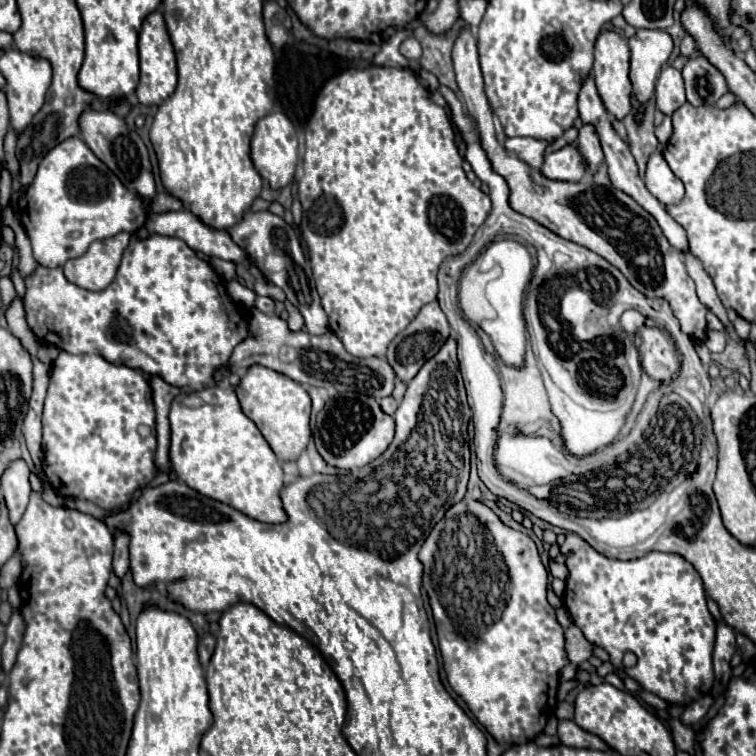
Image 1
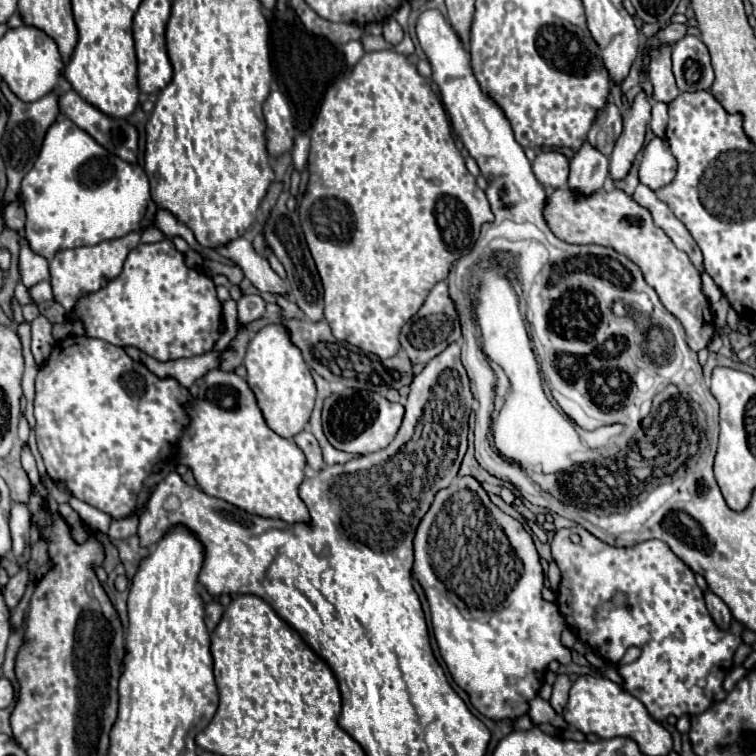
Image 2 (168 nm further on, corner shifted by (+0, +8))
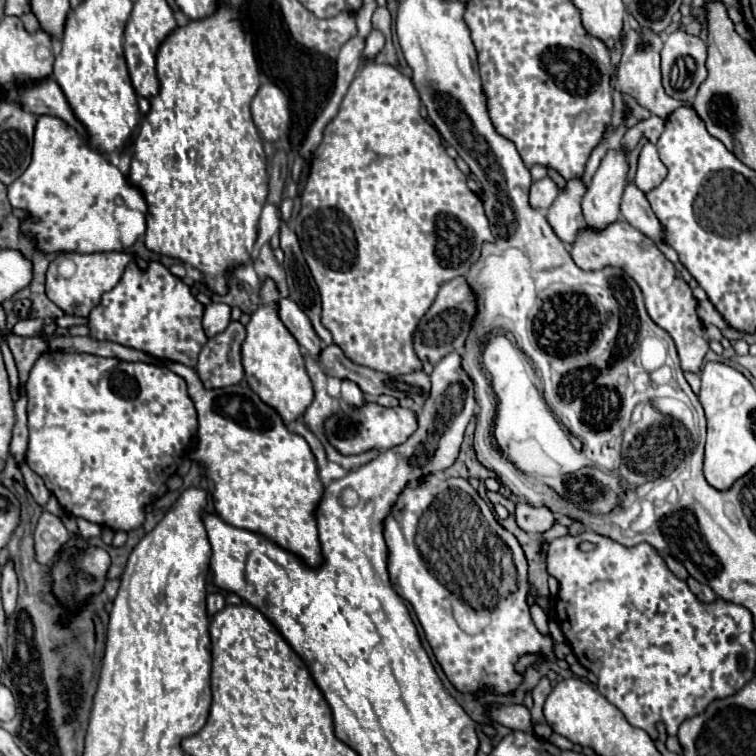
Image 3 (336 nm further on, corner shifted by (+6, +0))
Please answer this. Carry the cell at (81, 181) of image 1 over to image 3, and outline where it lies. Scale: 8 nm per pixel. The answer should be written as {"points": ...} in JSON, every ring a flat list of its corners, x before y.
{"points":[[43,115,35,125,33,157,27,171,9,185,9,203,23,209,27,217,21,221,21,233,35,241,39,253,99,253,99,251,125,251,141,235,145,235,145,211,147,203,143,193,131,185,131,181,109,163,97,149,89,147,79,133,63,119]]}

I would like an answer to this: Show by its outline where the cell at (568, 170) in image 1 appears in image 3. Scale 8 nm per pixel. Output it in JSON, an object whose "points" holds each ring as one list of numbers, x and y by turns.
{"points":[[543,177,543,179,539,179,539,181,533,181,533,185,531,185,531,195,529,195,529,203,531,203,535,209,543,209,543,211,545,211,545,209,555,201,557,193,559,193,559,189,557,189,557,185,553,183,553,179,551,179,551,177]]}

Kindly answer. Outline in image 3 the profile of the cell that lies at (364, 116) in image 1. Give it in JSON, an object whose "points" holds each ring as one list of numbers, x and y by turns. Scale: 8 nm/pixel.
{"points":[[377,63,363,65,361,71,357,73,357,77,353,79,353,83,351,83,341,107,339,107,337,117,333,117,323,131,323,141,313,155,309,179,307,179,305,189,301,193,301,211,297,215,297,227,295,227,305,261,311,269,311,275,313,275,317,287,319,287,319,295,321,295,321,303,323,303,323,313,321,313,323,327,329,329,329,333,333,335,333,341,341,347,341,351,345,353,347,359,351,359,357,365,365,365,365,367,371,367,375,371,383,371,389,375,401,375,401,373,421,369,421,361,417,359,417,355,413,355,413,345,411,345,413,331,415,331,419,319,431,307,439,287,443,283,451,281,453,277,465,275,469,271,471,263,477,261,477,257,481,253,481,245,485,241,493,241,493,233,491,233,489,221,485,217,481,199,467,187,465,173,459,171,455,161,447,155,439,131,427,119,421,117,419,109,421,109,421,99,419,99,419,93,409,77,405,77,393,65,377,65]]}

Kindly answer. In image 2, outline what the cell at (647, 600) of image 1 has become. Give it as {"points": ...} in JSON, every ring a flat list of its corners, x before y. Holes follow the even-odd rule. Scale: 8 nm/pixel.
{"points":[[575,525,555,533,551,541,551,553,561,571,559,611,567,627,595,655,617,665,617,671,623,677,621,687,637,697,657,723,665,721,669,715,699,715,707,711,711,703,727,697,723,679,733,667,733,655,743,641,741,633,745,627,735,619,731,621,729,629,719,629,713,623,705,607,703,591,695,583,693,571,663,541,649,539,633,547,613,547,591,535,581,525],[571,533,581,537,577,545,571,543],[631,645,643,651,641,657,633,663,621,663,625,651]]}

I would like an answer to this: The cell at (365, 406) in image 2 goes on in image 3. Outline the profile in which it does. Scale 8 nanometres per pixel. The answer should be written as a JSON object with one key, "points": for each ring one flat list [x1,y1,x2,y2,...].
{"points":[[363,403,359,407,347,407,337,413,333,413,329,419,325,419,325,435,329,443,343,455,359,455,371,449,387,451,395,445,405,443,405,439,417,429,415,413,403,407,385,409,377,403]]}

